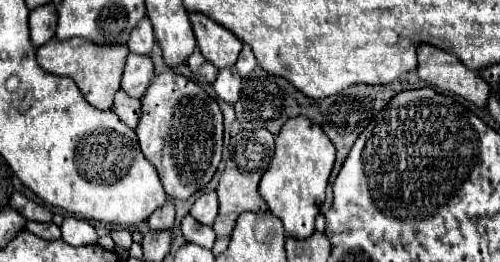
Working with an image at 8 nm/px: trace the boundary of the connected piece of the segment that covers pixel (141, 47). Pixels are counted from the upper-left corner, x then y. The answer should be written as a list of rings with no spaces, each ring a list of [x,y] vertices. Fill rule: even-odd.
[[[144,16],[144,18],[136,24],[134,32],[132,32],[130,38],[128,38],[128,50],[134,52],[134,54],[150,54],[152,46],[154,46],[152,24],[150,24],[150,20]]]

